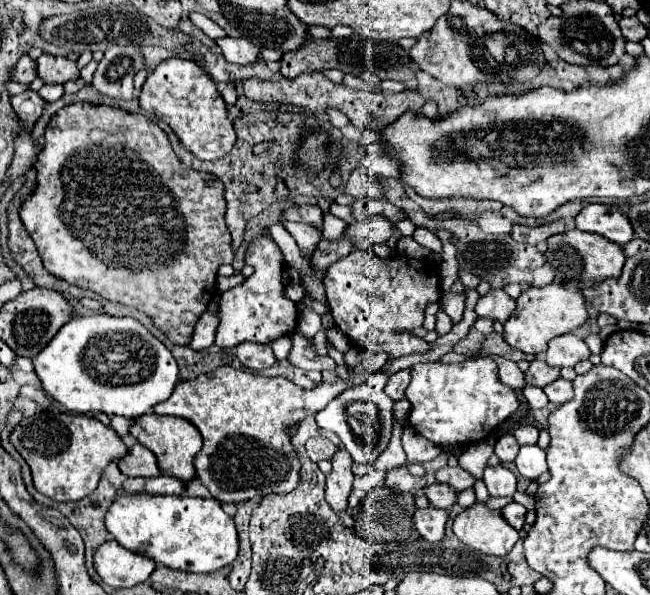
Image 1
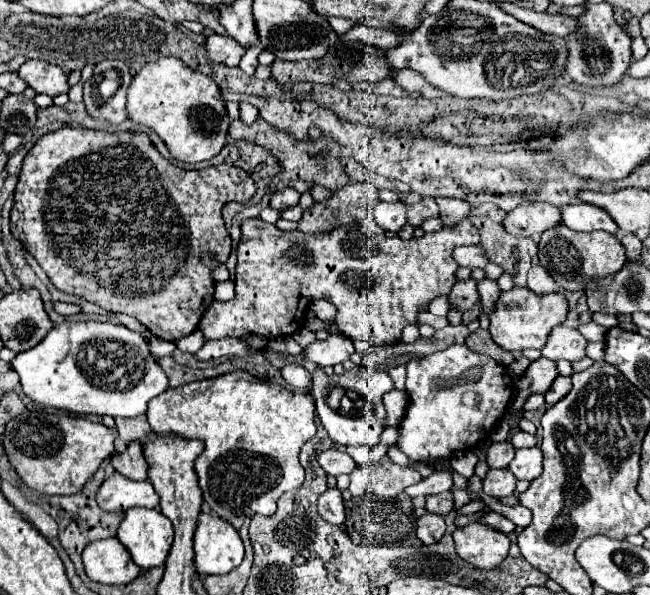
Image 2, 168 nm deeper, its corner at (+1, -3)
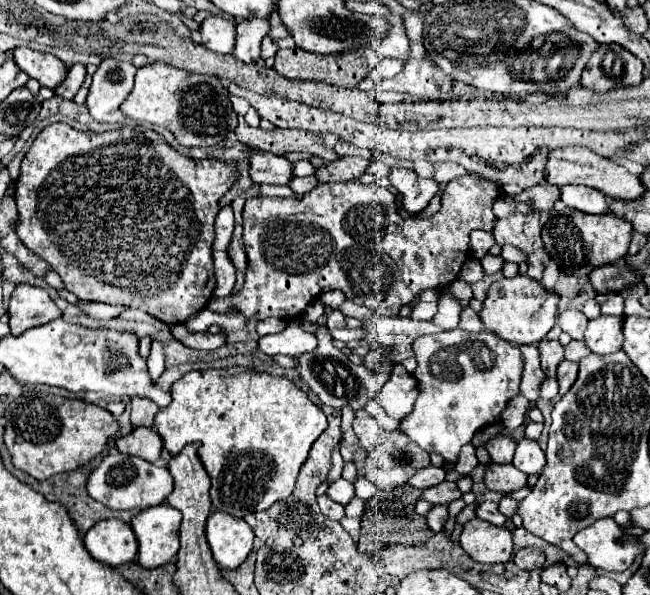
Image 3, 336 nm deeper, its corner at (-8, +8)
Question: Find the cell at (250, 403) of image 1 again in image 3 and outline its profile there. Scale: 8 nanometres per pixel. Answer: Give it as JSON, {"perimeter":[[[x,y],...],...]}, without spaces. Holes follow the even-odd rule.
{"perimeter":[[[246,367],[190,371],[172,387],[172,403],[158,411],[154,427],[164,439],[164,451],[178,455],[188,443],[200,443],[198,457],[212,479],[210,501],[216,511],[232,517],[264,511],[272,503],[286,499],[296,483],[298,471],[308,457],[312,443],[326,429],[326,415],[302,389],[284,377],[272,377]]]}

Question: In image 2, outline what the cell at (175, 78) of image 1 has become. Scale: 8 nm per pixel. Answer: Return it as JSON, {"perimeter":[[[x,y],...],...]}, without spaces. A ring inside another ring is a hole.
{"perimeter":[[[159,58],[155,62],[145,64],[137,72],[131,86],[127,88],[127,114],[131,120],[153,128],[159,134],[159,138],[167,144],[171,156],[189,164],[211,160],[213,156],[217,156],[227,142],[227,128],[231,122],[217,84],[209,76],[203,76],[201,72],[187,68],[187,64],[175,58]]]}

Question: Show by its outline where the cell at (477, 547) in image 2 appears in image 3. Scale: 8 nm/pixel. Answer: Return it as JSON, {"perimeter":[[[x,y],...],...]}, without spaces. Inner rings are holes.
{"perimeter":[[[478,517],[464,525],[460,545],[478,563],[506,563],[512,557],[512,533]]]}

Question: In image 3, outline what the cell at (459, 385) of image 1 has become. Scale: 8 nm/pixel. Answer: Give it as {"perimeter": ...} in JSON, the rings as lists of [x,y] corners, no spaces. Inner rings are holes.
{"perimeter":[[[462,329],[418,337],[412,347],[418,361],[414,377],[418,379],[420,395],[416,399],[412,413],[400,423],[400,429],[424,451],[438,453],[446,461],[454,463],[460,453],[460,447],[470,443],[474,433],[482,429],[484,425],[492,425],[500,421],[500,415],[506,409],[508,401],[520,393],[520,381],[524,371],[522,353],[516,345],[508,345],[508,341],[498,339],[492,333],[486,333],[486,331],[470,333]]]}

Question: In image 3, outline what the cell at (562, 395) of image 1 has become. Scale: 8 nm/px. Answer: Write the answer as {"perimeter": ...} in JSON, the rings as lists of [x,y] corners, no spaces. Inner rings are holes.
{"perimeter":[[[562,361],[558,367],[558,381],[560,381],[560,395],[566,395],[568,389],[574,385],[578,377],[578,363],[572,361]]]}

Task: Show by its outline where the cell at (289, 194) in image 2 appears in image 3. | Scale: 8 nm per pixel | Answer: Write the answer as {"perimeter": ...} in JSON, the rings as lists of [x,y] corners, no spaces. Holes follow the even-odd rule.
{"perimeter":[[[254,149],[250,157],[250,177],[254,183],[288,185],[292,177],[292,163],[286,157]]]}

